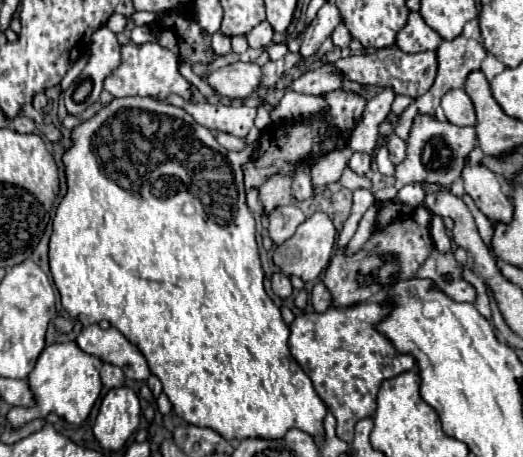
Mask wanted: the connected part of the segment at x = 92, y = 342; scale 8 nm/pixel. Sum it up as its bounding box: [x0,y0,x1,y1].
[76,324,150,380]

